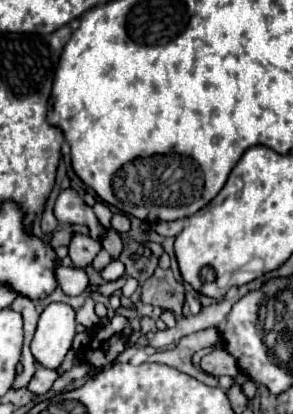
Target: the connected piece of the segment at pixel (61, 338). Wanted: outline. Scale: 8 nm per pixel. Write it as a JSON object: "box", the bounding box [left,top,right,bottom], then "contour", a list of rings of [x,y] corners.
{"box":[31,303,75,369],"contour":[[[51,303],[43,309],[35,337],[31,341],[31,353],[37,363],[47,369],[57,369],[75,337],[75,309],[67,303]]]}

